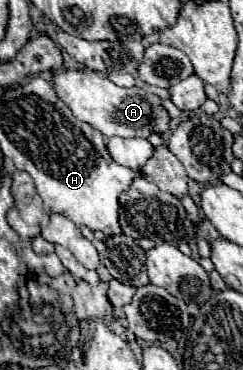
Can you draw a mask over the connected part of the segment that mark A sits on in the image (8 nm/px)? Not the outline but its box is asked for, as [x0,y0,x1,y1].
[53,69,169,137]

